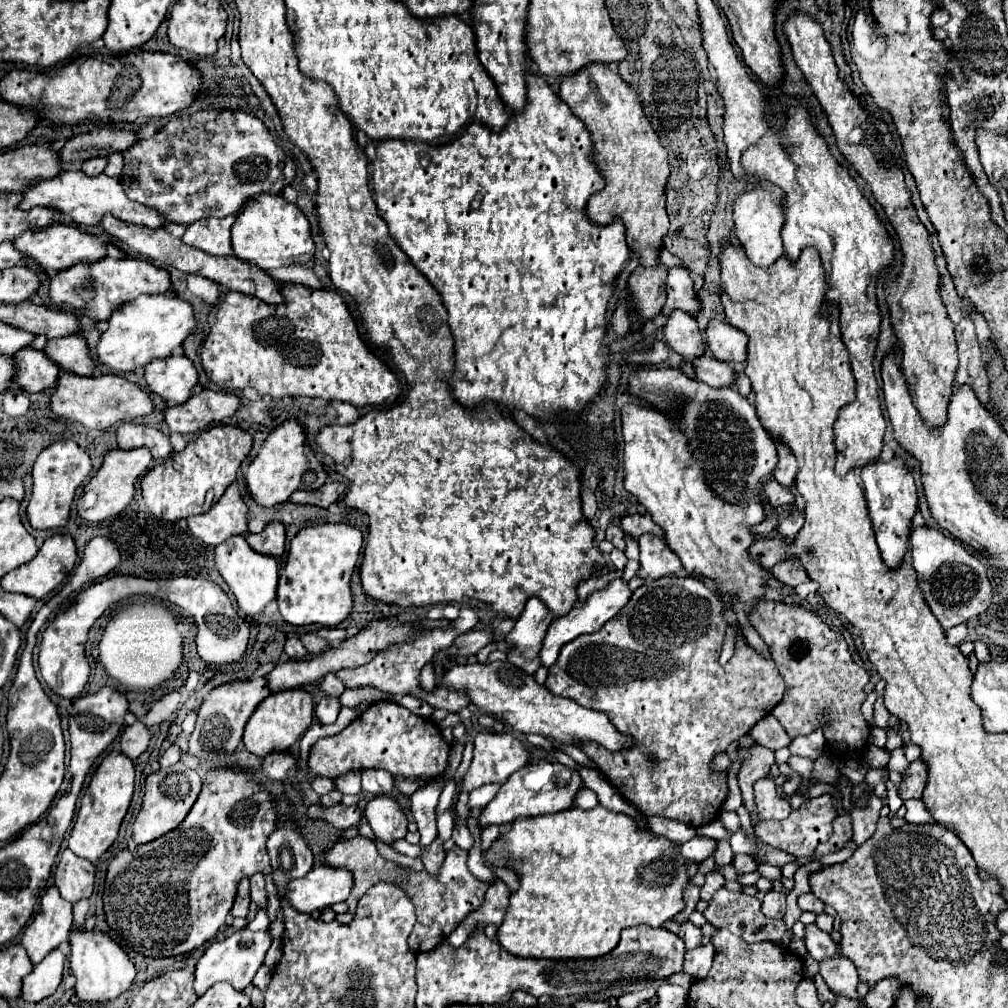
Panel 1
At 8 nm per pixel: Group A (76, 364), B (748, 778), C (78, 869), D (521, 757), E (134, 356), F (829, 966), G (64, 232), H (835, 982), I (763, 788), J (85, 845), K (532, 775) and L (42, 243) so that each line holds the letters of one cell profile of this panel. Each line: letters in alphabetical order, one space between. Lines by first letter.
A
B
C
D
E
F H
G L
I
J
K

